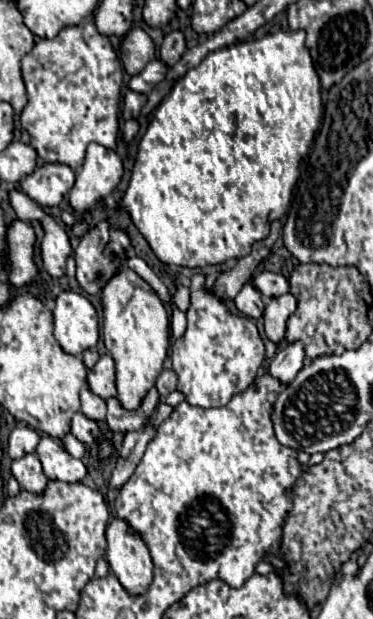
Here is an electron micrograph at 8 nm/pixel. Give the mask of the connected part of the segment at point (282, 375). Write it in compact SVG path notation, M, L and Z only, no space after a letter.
M301 340L283 344L269 364L269 374L281 384L289 384L305 364L305 346Z

